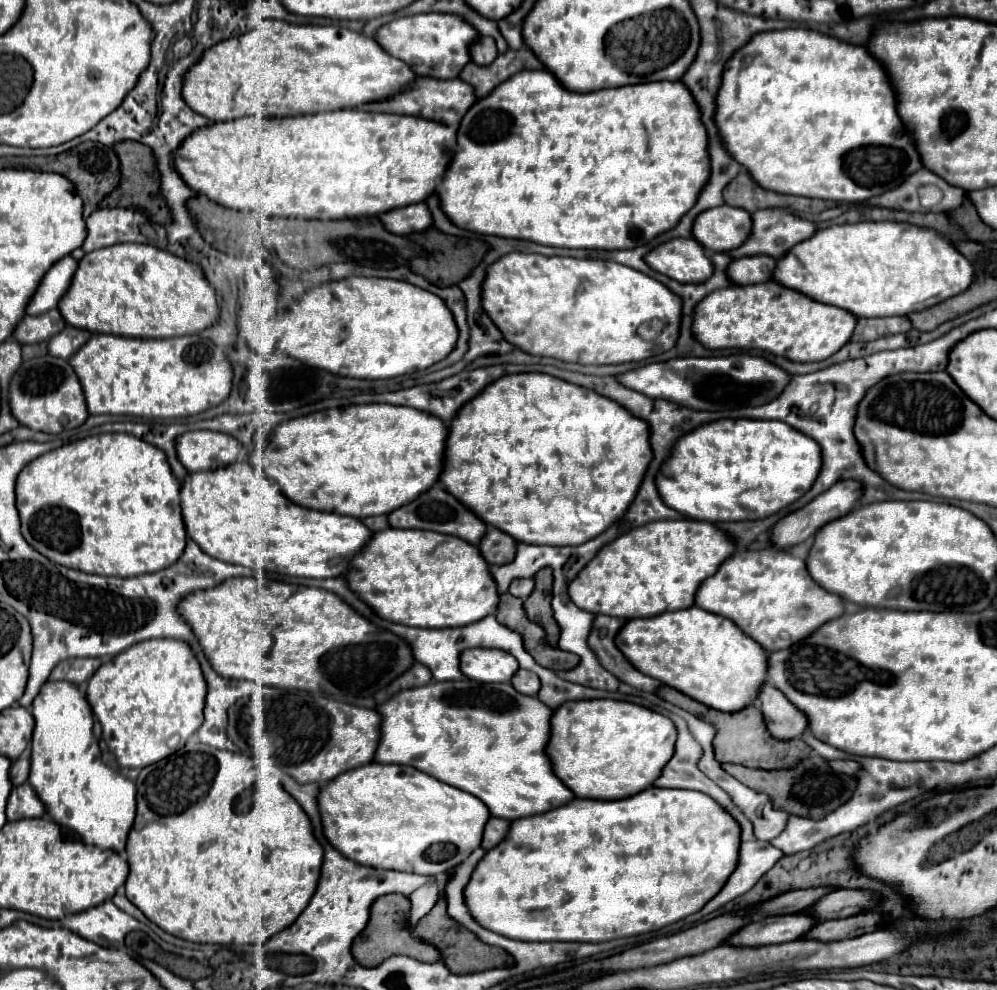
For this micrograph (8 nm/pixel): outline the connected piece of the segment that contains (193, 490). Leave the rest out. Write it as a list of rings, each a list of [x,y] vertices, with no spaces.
[[[249,461],[231,463],[227,467],[215,471],[197,471],[189,473],[181,483],[181,513],[187,535],[205,551],[207,555],[237,563],[243,567],[251,567],[255,571],[277,571],[289,577],[341,577],[351,561],[351,557],[369,541],[371,531],[355,517],[345,517],[327,511],[313,511],[289,501],[277,487],[273,479],[267,475],[259,475],[251,467]]]

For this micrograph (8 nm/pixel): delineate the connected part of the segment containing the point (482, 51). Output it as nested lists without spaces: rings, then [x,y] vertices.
[[[479,35],[479,37],[471,43],[469,53],[471,53],[471,61],[475,61],[477,65],[489,65],[489,63],[497,57],[495,39]]]

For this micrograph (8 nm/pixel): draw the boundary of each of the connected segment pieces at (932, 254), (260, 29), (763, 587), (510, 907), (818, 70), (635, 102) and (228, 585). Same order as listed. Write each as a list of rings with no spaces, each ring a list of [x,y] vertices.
[[[865,221],[865,223],[855,223],[855,225],[833,225],[827,229],[817,231],[811,239],[807,239],[805,243],[797,243],[797,247],[793,247],[793,251],[789,251],[789,255],[783,255],[777,261],[777,271],[773,271],[773,281],[779,281],[783,287],[793,289],[793,291],[801,291],[803,295],[809,295],[809,299],[815,299],[819,303],[827,303],[827,305],[837,305],[849,313],[853,313],[855,317],[891,317],[891,315],[907,315],[913,311],[923,311],[927,307],[933,307],[953,295],[959,295],[961,291],[965,291],[971,281],[973,281],[973,267],[971,263],[947,241],[943,239],[937,231],[931,229],[921,229],[909,223],[893,223],[893,221]]]
[[[263,19],[253,31],[209,47],[187,71],[181,97],[193,111],[211,121],[245,115],[293,117],[381,101],[399,93],[415,77],[409,65],[391,57],[375,39],[363,33]]]
[[[775,547],[761,549],[761,551],[737,551],[733,559],[725,559],[725,561],[727,563],[721,565],[721,571],[717,571],[713,579],[701,583],[701,587],[697,589],[695,605],[709,613],[717,613],[717,615],[723,613],[723,617],[739,625],[739,629],[745,631],[745,635],[749,635],[753,641],[757,641],[767,653],[787,649],[789,645],[811,635],[817,627],[821,627],[821,623],[827,623],[843,615],[841,597],[819,587],[807,573],[805,561],[793,557],[789,551],[777,551]]]
[[[651,785],[629,799],[617,801],[575,797],[553,811],[515,819],[511,827],[507,819],[491,817],[481,847],[489,851],[477,863],[469,887],[465,887],[465,905],[481,927],[521,941],[601,943],[657,931],[697,913],[721,891],[737,867],[739,825],[705,793]]]
[[[781,29],[781,31],[765,31],[755,33],[749,43],[725,63],[725,75],[721,77],[721,91],[717,93],[717,111],[715,111],[715,123],[719,129],[719,135],[725,143],[727,153],[741,163],[761,187],[777,191],[777,193],[789,193],[789,195],[813,195],[817,199],[831,199],[831,201],[865,201],[875,195],[885,193],[887,189],[897,187],[905,177],[921,169],[921,159],[917,149],[913,147],[911,137],[905,133],[903,137],[903,125],[895,109],[895,93],[889,83],[889,77],[881,63],[869,55],[869,51],[861,45],[851,45],[845,41],[839,41],[835,37],[821,35],[817,31],[809,29]]]
[[[547,69],[541,71],[519,71],[513,79],[495,87],[491,95],[477,99],[473,107],[465,113],[457,127],[457,149],[445,179],[437,183],[437,195],[441,199],[441,211],[449,215],[451,223],[473,233],[495,235],[505,239],[525,239],[549,247],[569,247],[569,249],[633,249],[645,245],[663,231],[673,229],[679,219],[695,205],[699,191],[709,179],[709,155],[707,155],[707,133],[699,119],[699,109],[693,97],[681,81],[657,81],[641,85],[625,85],[613,89],[601,89],[593,93],[573,93],[561,87],[555,75]]]
[[[231,577],[217,587],[185,595],[177,605],[177,613],[195,633],[211,667],[227,679],[249,679],[259,685],[293,691],[323,691],[341,699],[345,695],[373,695],[413,665],[411,649],[401,637],[375,627],[337,595],[315,587]]]

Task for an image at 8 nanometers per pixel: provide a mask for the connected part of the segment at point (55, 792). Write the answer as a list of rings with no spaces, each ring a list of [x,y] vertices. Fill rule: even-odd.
[[[47,681],[31,705],[35,717],[35,731],[31,743],[31,771],[29,783],[43,801],[47,815],[57,823],[73,829],[85,845],[99,849],[125,851],[127,833],[135,819],[135,783],[113,771],[101,761],[99,743],[93,737],[93,713],[81,691],[69,681]]]

